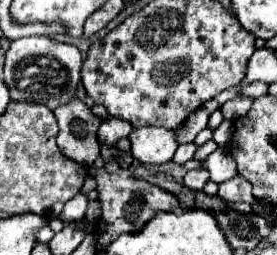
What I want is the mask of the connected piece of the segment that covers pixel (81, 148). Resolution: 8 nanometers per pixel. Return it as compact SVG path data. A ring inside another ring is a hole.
M78 98L68 102L66 106L56 108L54 116L60 128L56 138L60 150L68 158L84 166L92 166L100 158L100 146L96 134L102 120L94 116L92 110Z

